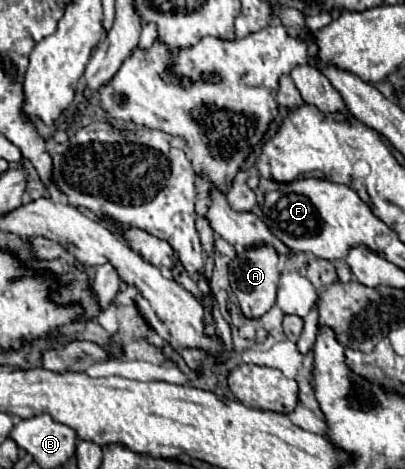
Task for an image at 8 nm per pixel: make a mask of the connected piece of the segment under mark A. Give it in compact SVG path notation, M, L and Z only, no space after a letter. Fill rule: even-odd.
M257 245L253 249L247 249L241 259L233 259L229 263L231 289L237 295L241 311L243 311L245 317L251 317L251 319L261 317L261 315L265 315L273 307L275 297L277 297L279 277L281 277L279 269L277 269L277 263L279 263L279 255L269 245Z

